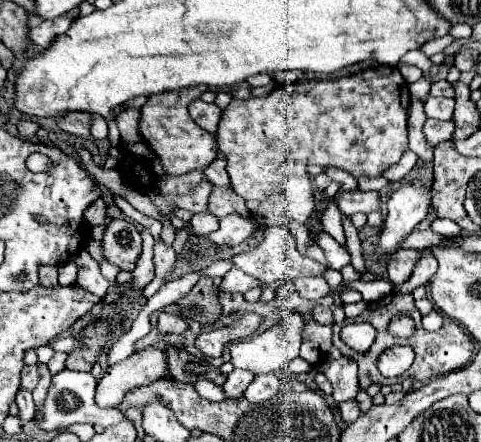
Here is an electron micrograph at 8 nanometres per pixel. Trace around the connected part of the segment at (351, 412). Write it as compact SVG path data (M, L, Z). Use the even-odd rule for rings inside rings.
M357 399L339 403L339 411L341 411L345 423L353 423L353 421L359 417L359 413L361 413L361 411L359 411L359 403L357 403Z

